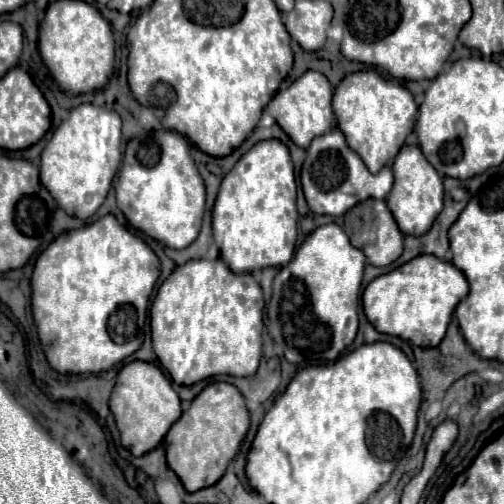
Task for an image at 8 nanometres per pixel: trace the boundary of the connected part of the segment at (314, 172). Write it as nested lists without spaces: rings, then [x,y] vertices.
[[[338,128],[316,136],[312,144],[306,150],[306,160],[302,164],[300,182],[304,190],[304,198],[308,202],[308,208],[314,214],[330,214],[330,216],[342,216],[346,214],[354,204],[366,200],[366,198],[378,198],[384,200],[392,188],[394,176],[392,170],[386,166],[378,174],[372,174],[360,160],[356,152],[346,148],[346,140]]]

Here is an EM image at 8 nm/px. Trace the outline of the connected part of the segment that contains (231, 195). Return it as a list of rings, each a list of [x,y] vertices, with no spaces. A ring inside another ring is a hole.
[[[262,140],[254,144],[236,166],[224,176],[216,204],[212,209],[212,231],[214,242],[220,248],[220,258],[236,274],[262,270],[268,266],[286,266],[294,256],[299,215],[296,207],[297,181],[288,148],[280,140]]]

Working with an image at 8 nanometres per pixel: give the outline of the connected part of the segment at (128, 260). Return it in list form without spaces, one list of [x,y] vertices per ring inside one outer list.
[[[108,214],[94,224],[60,234],[42,252],[32,274],[32,314],[48,364],[60,374],[96,374],[110,370],[144,342],[148,300],[160,276],[160,262],[150,246]]]

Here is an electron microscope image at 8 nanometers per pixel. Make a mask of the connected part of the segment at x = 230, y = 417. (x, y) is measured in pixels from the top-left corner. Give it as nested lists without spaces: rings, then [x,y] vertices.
[[[214,382],[210,386],[206,386],[190,404],[190,408],[180,416],[180,420],[170,428],[170,432],[166,434],[166,456],[168,456],[168,466],[170,470],[176,472],[176,476],[180,478],[180,482],[184,484],[184,488],[188,492],[198,492],[202,488],[208,488],[212,484],[216,484],[222,476],[224,470],[228,466],[228,462],[236,456],[246,432],[250,426],[250,416],[244,404],[242,394],[238,392],[236,386],[228,384],[228,382]]]

